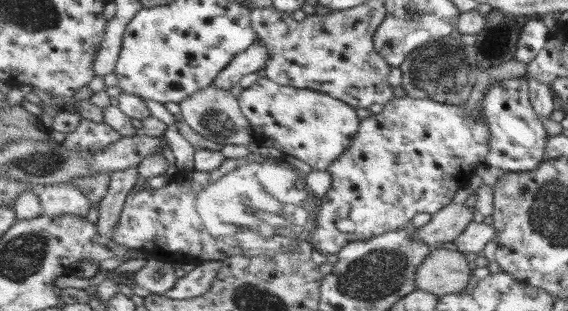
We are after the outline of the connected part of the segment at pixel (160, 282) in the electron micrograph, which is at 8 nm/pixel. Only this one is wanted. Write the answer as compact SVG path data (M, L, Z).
M151 258L144 268L136 272L135 277L137 285L155 294L167 294L175 289L179 280L173 262L163 262L155 258Z

